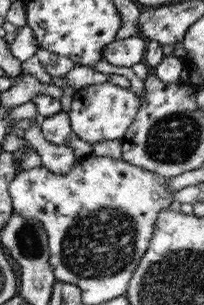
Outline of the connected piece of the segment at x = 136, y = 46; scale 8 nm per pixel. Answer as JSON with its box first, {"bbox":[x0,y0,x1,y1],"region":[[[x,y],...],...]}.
{"bbox":[103,36,147,67],"region":[[[141,36],[113,40],[103,51],[103,59],[116,67],[132,67],[144,61],[147,41]]]}

